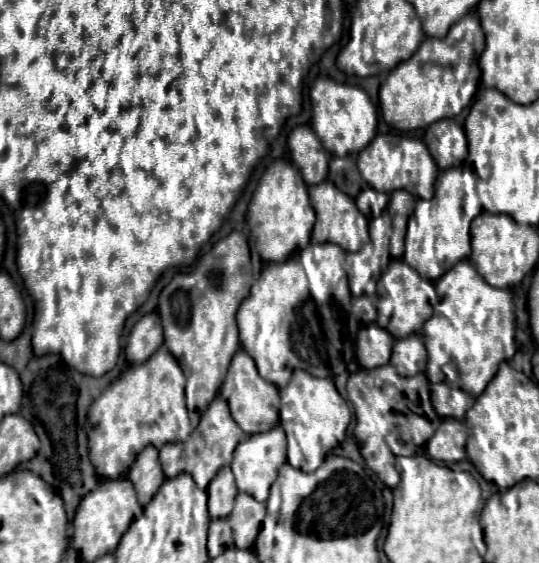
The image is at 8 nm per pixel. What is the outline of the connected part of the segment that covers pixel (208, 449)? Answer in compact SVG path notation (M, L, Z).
M216 397L206 413L200 419L200 425L193 431L189 439L182 443L170 443L160 449L160 463L163 472L168 479L176 477L178 473L190 473L200 489L206 489L216 471L224 465L230 465L232 451L244 437L244 431L236 427L236 421L232 419L228 411L228 403L222 397Z

